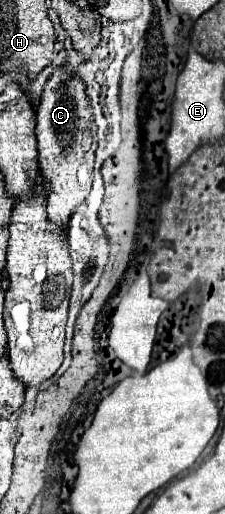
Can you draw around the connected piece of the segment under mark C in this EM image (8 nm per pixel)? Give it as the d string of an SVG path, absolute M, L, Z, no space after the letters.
M63 67L53 69L49 75L41 103L37 109L37 141L39 141L39 167L41 175L49 185L47 213L49 219L57 225L67 225L77 205L91 191L93 183L93 165L97 149L97 127L93 123L91 101L85 93L85 81L73 77L75 73Z

